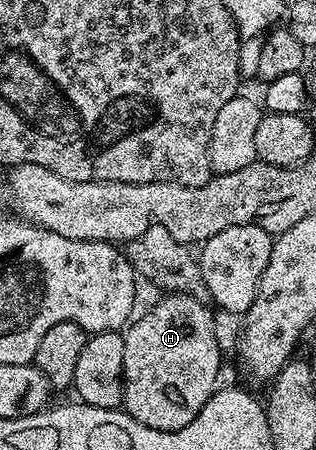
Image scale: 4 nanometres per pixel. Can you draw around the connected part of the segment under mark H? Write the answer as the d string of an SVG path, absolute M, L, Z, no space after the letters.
M170 292L162 295L148 310L150 312L141 317L138 315L123 332L123 408L131 418L151 430L174 432L191 423L219 387L221 344L217 341L217 324L213 321L214 309L204 299L189 296L186 292Z

